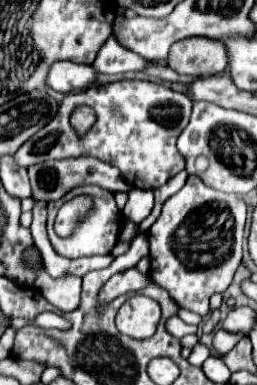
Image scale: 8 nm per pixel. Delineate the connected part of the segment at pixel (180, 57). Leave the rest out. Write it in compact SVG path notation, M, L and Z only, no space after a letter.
M188 38L170 48L166 64L178 74L214 76L226 70L228 56L222 42L210 38Z

